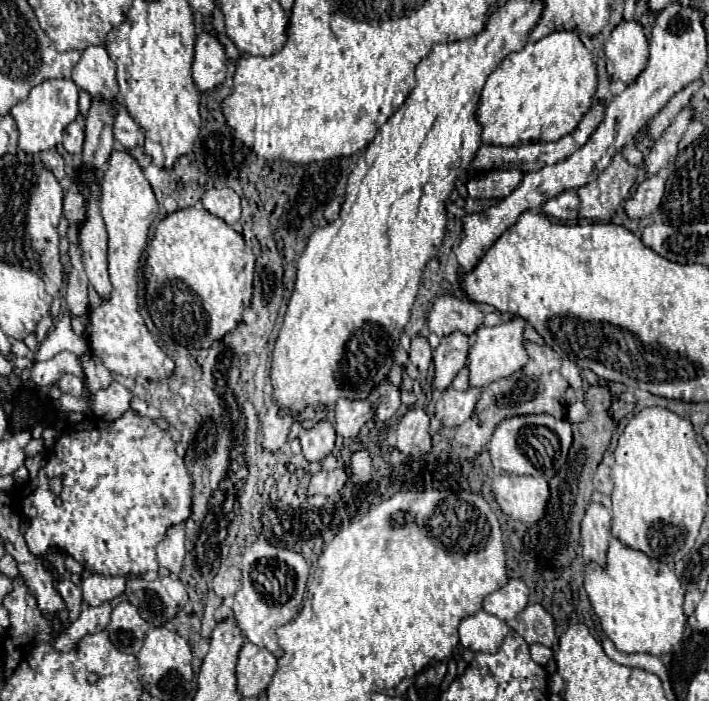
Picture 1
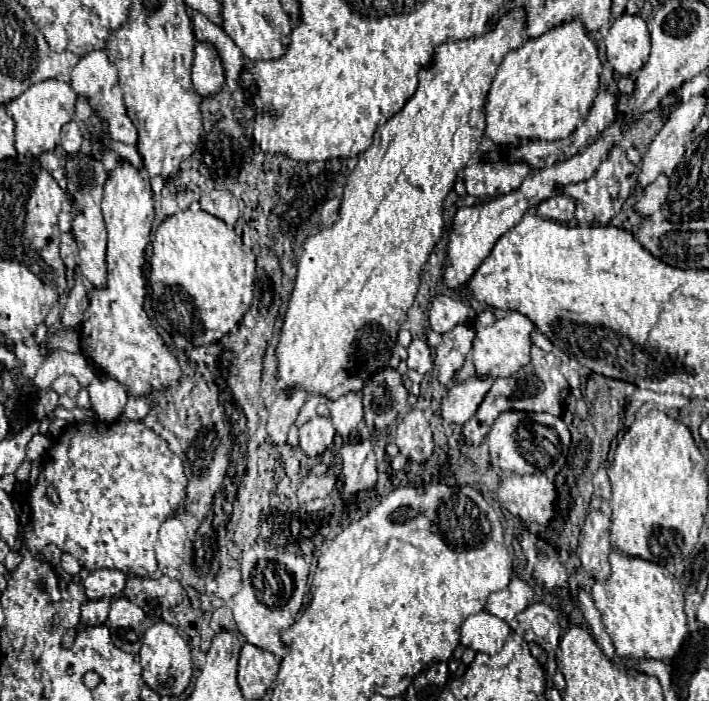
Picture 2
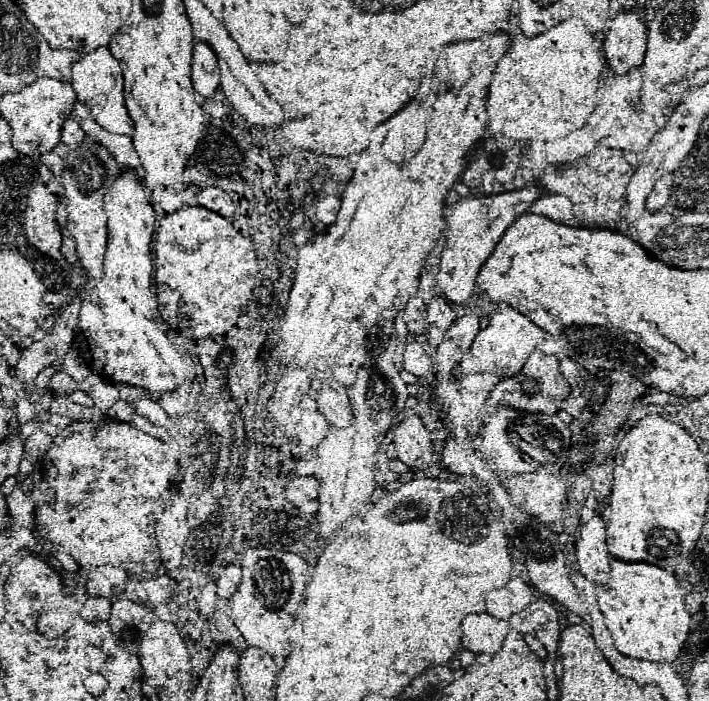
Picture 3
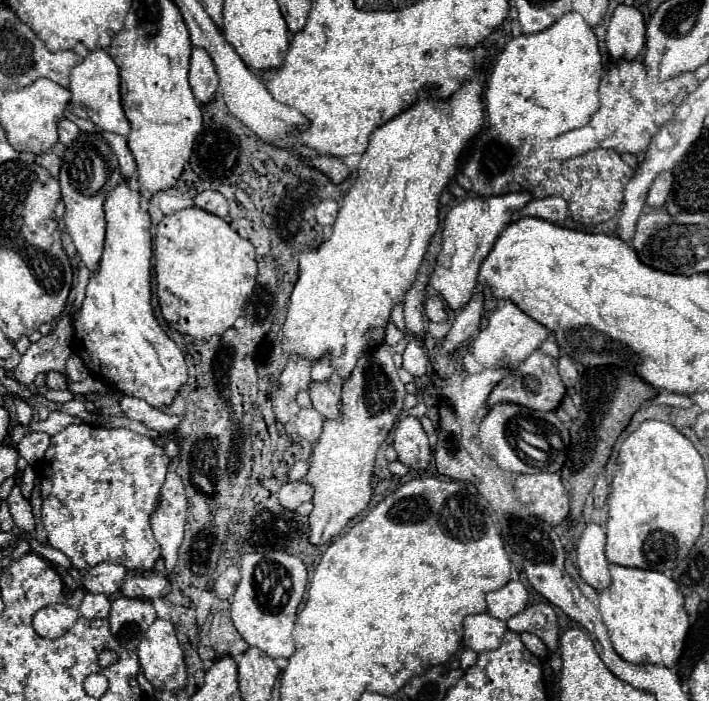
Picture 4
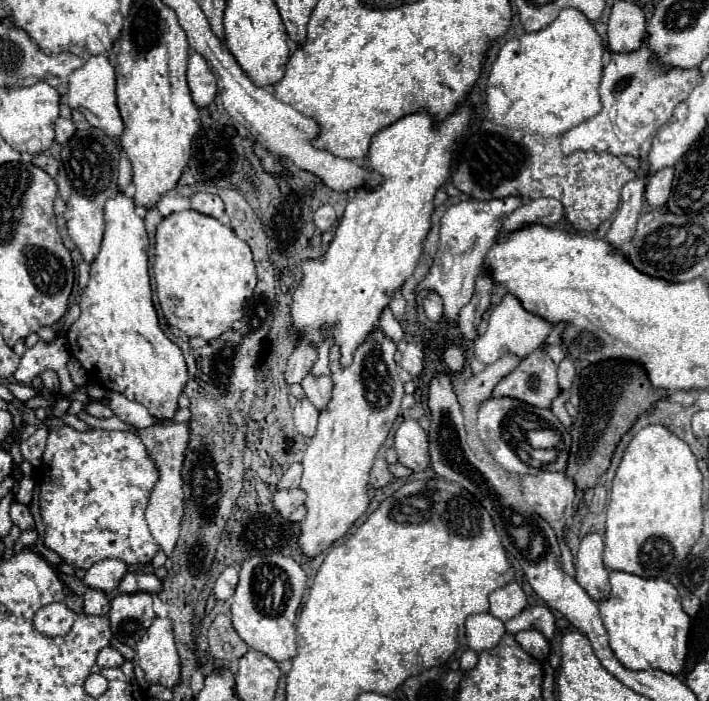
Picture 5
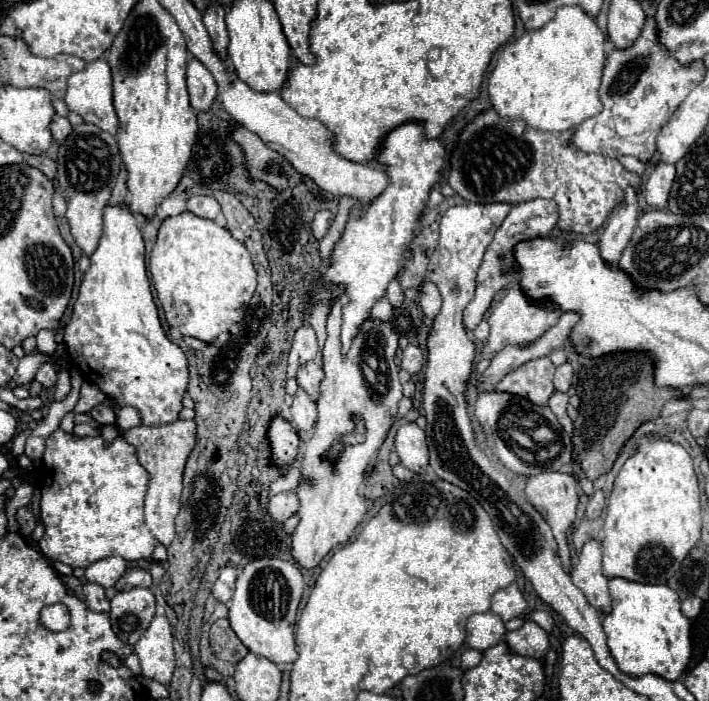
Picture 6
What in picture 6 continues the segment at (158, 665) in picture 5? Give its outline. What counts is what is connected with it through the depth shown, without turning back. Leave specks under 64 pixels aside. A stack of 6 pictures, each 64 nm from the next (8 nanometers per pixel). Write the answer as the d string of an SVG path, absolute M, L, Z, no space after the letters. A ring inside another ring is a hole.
M154 616L144 636L134 644L142 664L142 676L160 684L170 684L176 660L172 648L172 630L166 616Z

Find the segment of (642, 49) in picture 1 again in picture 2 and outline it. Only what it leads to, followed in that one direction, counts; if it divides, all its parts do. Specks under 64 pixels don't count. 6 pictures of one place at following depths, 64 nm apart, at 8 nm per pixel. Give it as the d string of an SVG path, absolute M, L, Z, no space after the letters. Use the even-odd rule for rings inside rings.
M620 16L604 38L608 66L616 76L634 78L650 54L648 24L636 16Z

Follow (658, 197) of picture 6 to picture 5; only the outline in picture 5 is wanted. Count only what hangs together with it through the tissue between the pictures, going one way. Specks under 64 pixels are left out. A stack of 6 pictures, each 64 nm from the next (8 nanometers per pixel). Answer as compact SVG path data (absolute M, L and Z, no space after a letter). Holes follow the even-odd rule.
M664 168L662 172L656 172L650 178L650 184L646 186L646 202L652 208L660 208L666 204L670 190L672 190L672 178L674 178L674 168Z

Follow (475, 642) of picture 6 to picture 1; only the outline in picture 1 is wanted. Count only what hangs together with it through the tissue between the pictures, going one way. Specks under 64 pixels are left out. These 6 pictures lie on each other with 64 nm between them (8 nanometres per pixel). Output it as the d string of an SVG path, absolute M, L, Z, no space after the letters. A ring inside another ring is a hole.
M480 610L478 614L464 618L458 632L464 648L470 648L472 652L496 652L510 628L504 620Z

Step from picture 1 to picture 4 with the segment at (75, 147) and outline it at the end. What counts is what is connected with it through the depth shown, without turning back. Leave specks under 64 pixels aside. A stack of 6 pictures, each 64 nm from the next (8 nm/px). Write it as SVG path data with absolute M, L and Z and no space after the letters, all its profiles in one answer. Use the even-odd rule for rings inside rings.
M62 118L60 122L58 122L58 140L62 142L62 144L70 144L76 136L78 136L78 126L72 122L72 120L68 120L68 118Z

